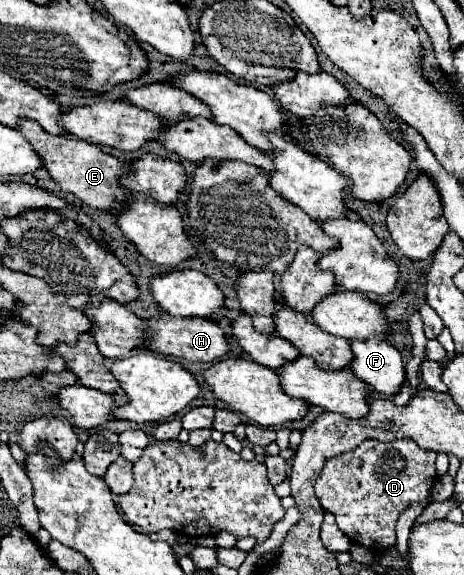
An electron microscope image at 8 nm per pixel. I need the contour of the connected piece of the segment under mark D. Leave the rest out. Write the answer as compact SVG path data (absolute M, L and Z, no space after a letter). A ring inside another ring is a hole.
M364 440L356 450L328 460L314 490L326 512L336 516L338 528L356 544L384 552L396 542L396 520L412 504L428 498L436 482L436 452L422 450L414 440Z

